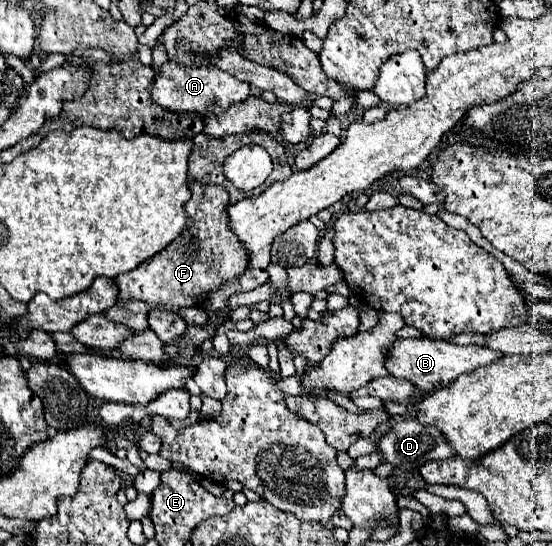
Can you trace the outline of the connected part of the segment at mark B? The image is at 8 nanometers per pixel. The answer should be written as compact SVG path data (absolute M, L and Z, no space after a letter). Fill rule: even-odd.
M428 337L398 339L398 341L394 341L394 345L388 351L386 369L394 377L408 379L420 391L436 391L436 389L456 381L462 373L472 373L474 369L490 365L500 357L502 357L500 353L496 353L488 347L480 347L480 345L460 347L460 345L454 345L448 341L436 341L436 339L428 339Z

